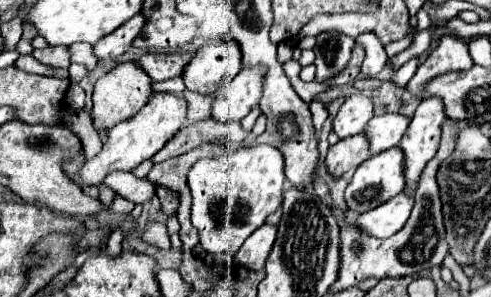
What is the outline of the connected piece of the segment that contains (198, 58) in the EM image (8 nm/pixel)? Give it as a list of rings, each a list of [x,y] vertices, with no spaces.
[[[216,39],[196,51],[182,77],[190,91],[212,95],[222,83],[242,69],[242,49],[238,43]]]

